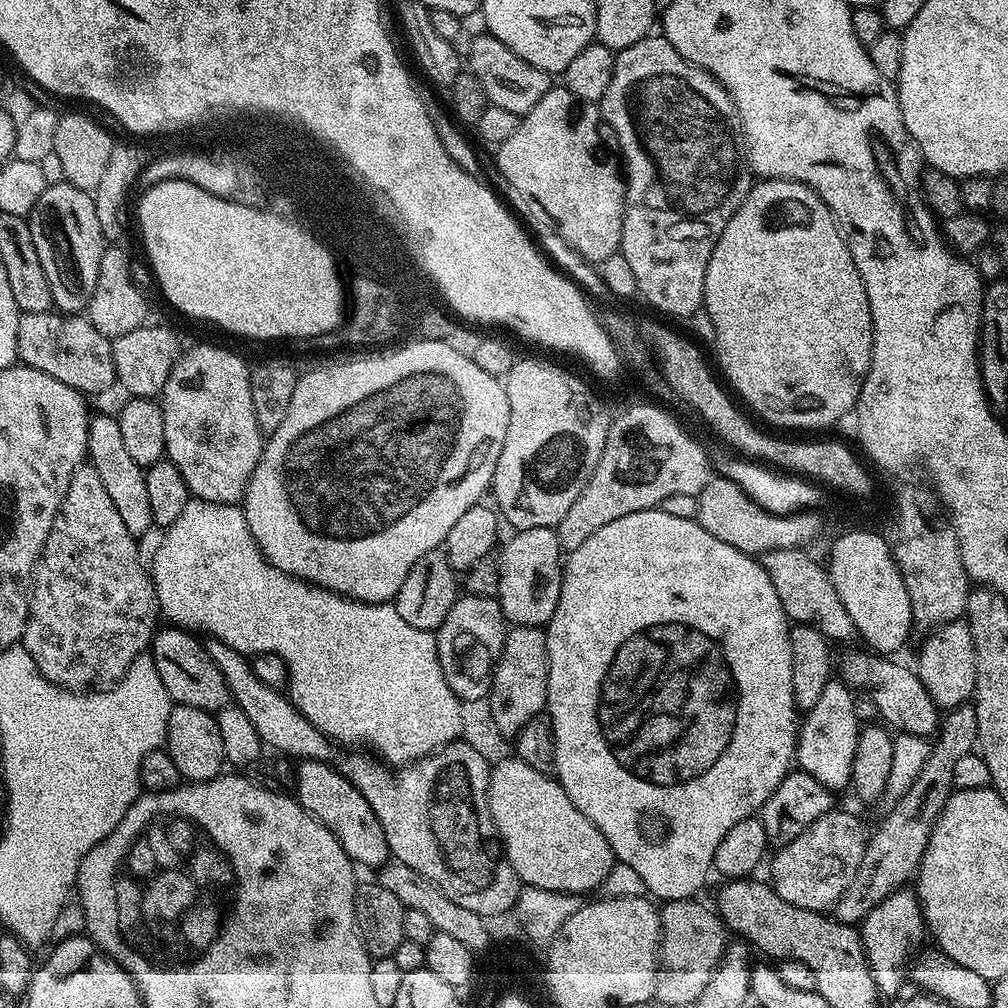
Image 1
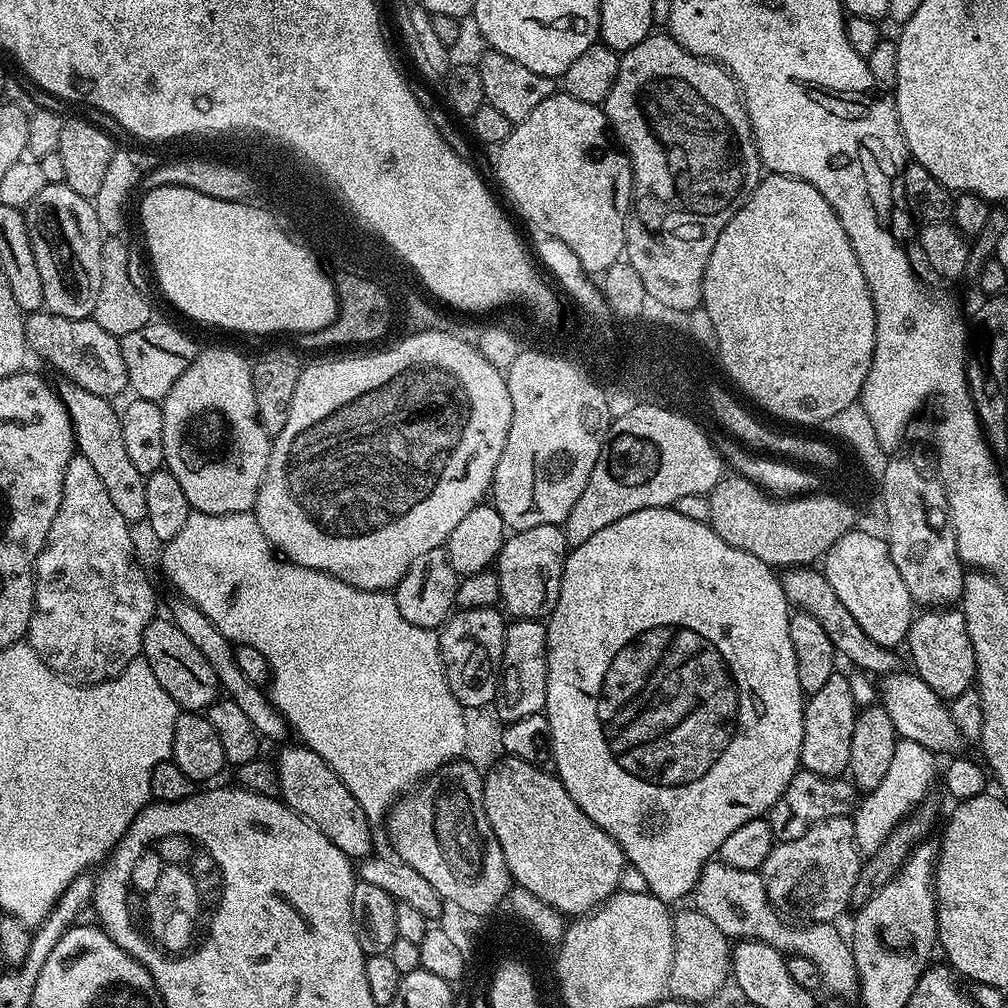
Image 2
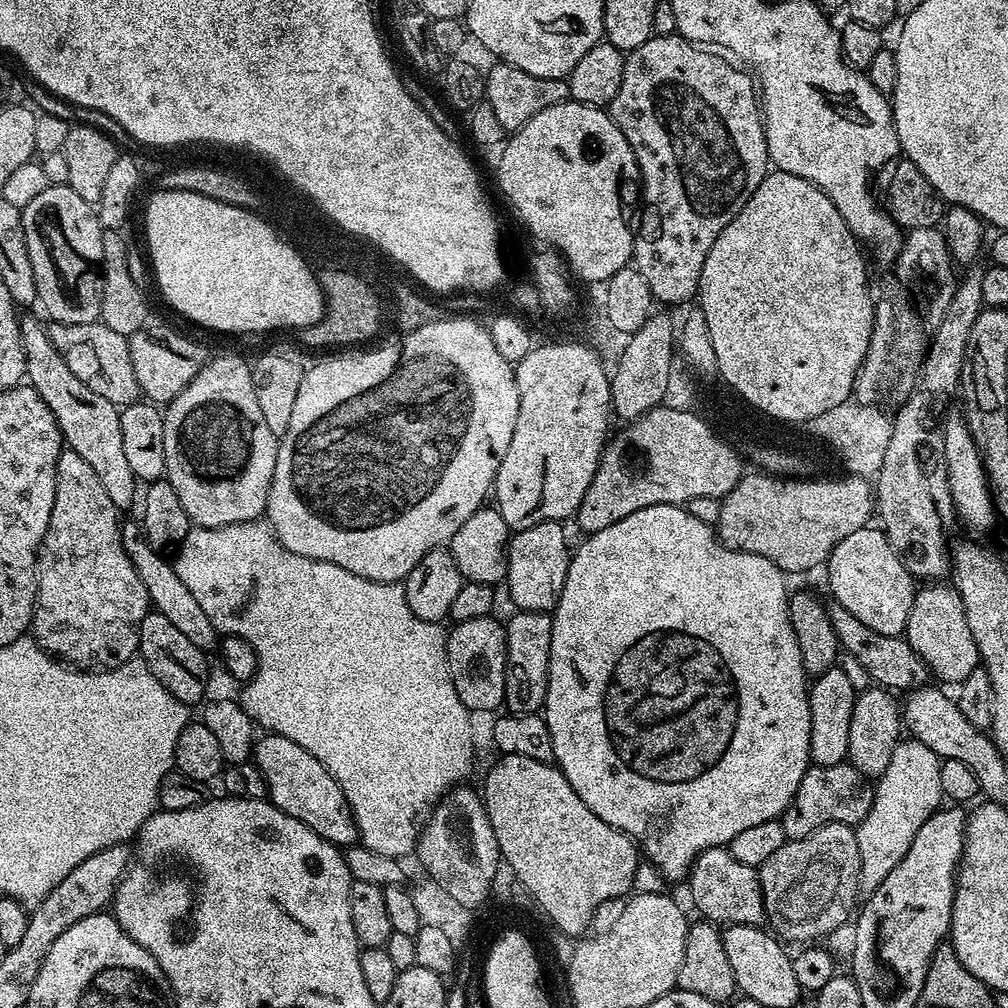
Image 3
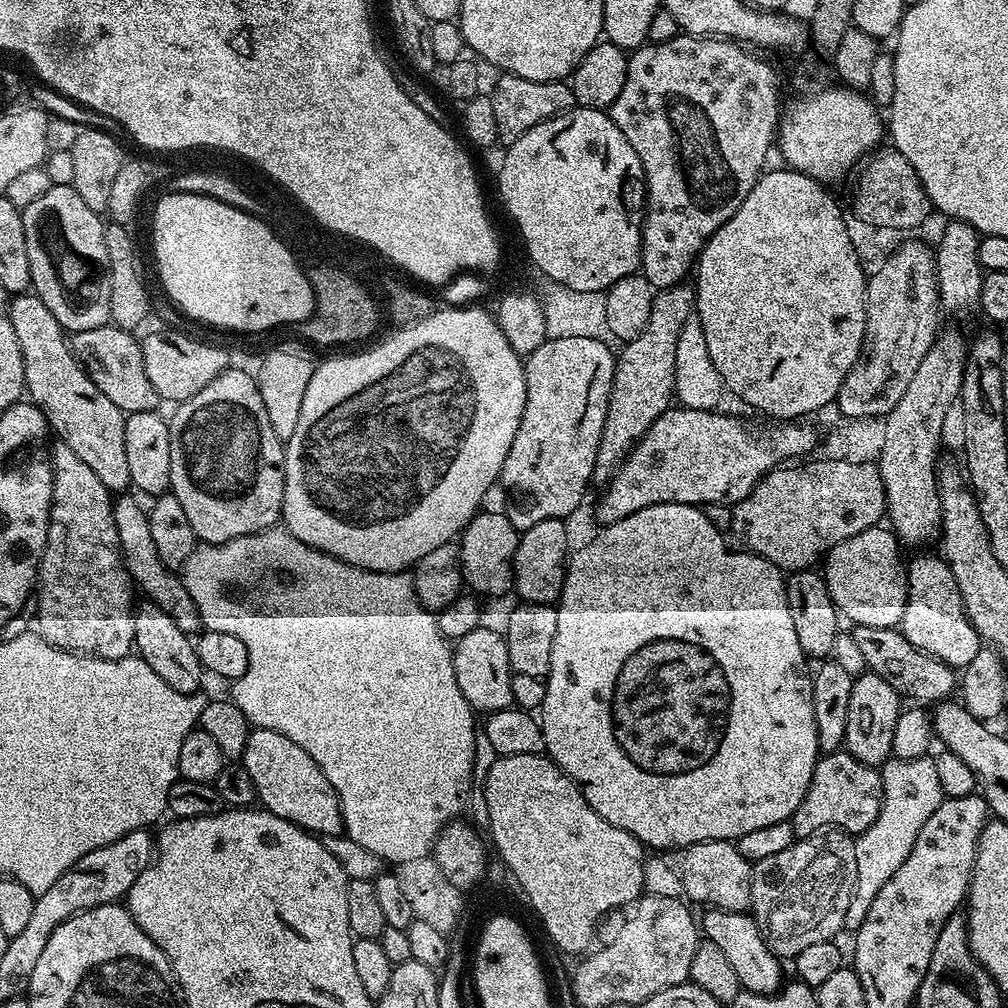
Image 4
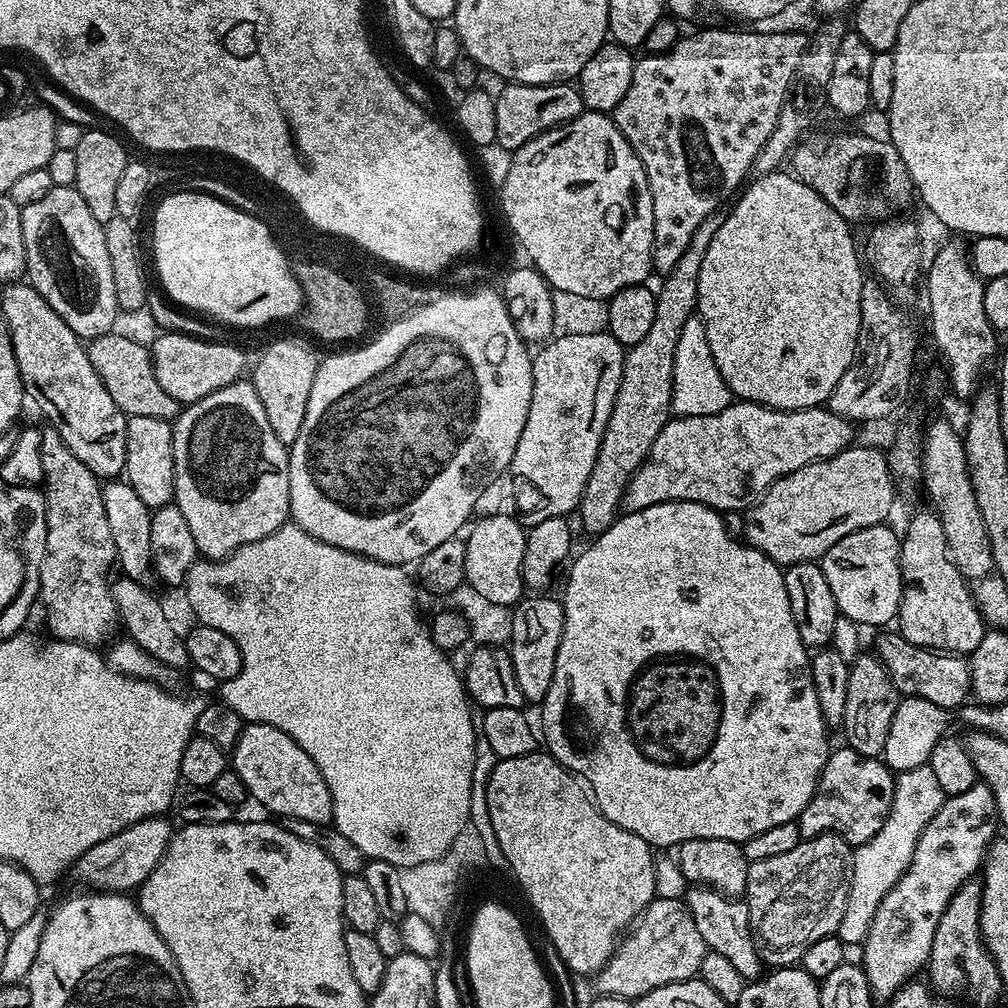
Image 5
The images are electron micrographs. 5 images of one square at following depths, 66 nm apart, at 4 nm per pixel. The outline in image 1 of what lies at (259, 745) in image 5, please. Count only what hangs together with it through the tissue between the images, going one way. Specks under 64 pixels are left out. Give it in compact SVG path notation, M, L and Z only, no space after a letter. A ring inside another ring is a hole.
M302 760L295 765L294 771L294 799L314 819L322 822L322 826L326 826L326 830L330 830L334 838L338 838L338 846L342 846L344 853L352 859L353 865L361 869L364 867L379 870L389 863L386 834L382 834L382 822L378 822L378 814L370 810L370 802L362 798L362 794L344 777L339 767L322 760Z

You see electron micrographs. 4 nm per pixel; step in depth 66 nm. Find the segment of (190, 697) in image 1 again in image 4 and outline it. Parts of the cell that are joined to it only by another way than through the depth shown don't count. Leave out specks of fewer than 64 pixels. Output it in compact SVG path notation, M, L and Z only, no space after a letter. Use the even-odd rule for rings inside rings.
M144 602L141 605L141 608L139 605L132 613L135 651L144 659L146 666L150 666L150 670L154 670L154 674L158 674L162 682L166 682L166 686L174 686L174 690L182 694L200 692L200 683L206 679L206 673L196 653L193 637L178 630L174 618L170 618L170 614L166 614L166 610L162 610L157 604Z

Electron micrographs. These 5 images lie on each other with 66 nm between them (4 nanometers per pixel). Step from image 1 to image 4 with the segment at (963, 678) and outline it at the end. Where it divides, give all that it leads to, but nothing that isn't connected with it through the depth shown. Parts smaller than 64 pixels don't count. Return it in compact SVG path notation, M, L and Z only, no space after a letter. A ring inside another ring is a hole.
M939 555L916 556L907 561L908 597L906 610L898 625L907 640L918 650L946 662L957 670L963 670L982 647L980 636L974 630L964 609L962 594L950 566Z

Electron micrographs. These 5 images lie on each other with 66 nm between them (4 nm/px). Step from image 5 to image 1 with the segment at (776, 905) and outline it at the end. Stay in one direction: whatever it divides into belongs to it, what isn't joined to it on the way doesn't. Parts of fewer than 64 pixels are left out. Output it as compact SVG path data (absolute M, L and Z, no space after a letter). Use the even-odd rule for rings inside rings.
M833 810L822 814L794 842L775 849L772 860L772 889L790 906L798 906L802 910L827 913L835 909L842 898L846 886L854 882L854 874L858 874L858 866L862 866L864 846L868 843L869 833L864 824L852 812Z

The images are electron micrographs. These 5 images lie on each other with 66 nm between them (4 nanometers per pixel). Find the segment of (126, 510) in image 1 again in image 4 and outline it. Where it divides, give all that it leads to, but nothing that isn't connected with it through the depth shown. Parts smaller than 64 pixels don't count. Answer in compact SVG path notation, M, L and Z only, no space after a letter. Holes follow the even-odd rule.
M16 294L11 297L8 309L10 310L10 322L14 322L14 330L18 334L18 346L22 350L22 362L24 363L24 386L31 403L35 404L44 413L48 421L49 429L57 432L59 443L70 446L98 478L102 478L102 486L106 486L109 492L120 494L131 485L130 465L126 462L126 438L124 437L125 413L120 411L98 386L86 374L86 370L76 361L76 355L72 352L72 345L66 335L64 327L46 310L46 306L35 294Z

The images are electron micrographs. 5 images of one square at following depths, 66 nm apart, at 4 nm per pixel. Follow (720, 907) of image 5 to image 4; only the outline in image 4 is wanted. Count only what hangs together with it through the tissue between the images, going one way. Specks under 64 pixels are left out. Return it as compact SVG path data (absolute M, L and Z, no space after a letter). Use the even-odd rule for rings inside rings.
M708 908L705 913L704 920L702 916L703 939L709 944L718 946L718 950L722 950L722 954L726 954L730 967L734 969L734 974L738 974L741 989L746 992L757 992L763 996L770 996L772 993L780 991L786 980L783 970L780 969L781 957L769 948L768 941L764 939L755 919L748 912L731 912L721 908Z

